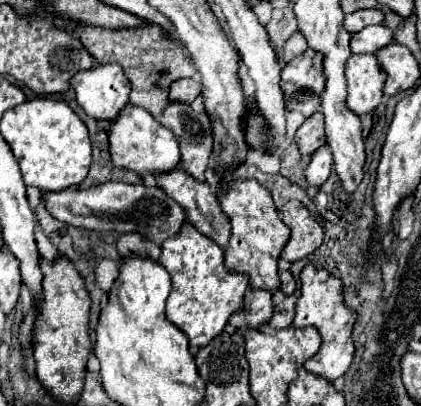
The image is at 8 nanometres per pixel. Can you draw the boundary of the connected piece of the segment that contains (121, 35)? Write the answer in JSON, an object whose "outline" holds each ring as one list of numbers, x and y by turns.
{"outline":[[142,24,136,28,98,28,98,26,76,26,74,34,82,40,88,52,96,58,96,64,118,62,130,80,130,104,148,110,152,116,160,116,164,102,168,102,168,88,178,78,192,78,196,68,184,54,184,46,164,36,162,28,156,24]]}

